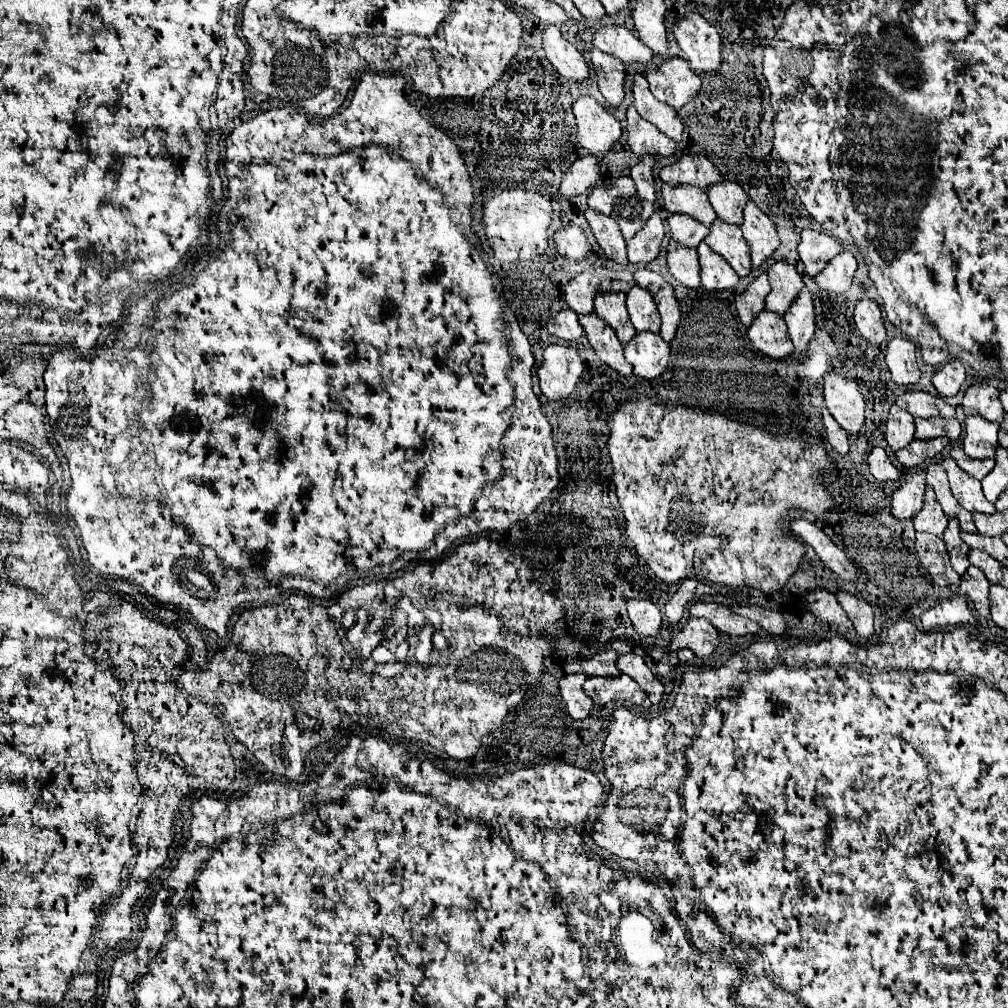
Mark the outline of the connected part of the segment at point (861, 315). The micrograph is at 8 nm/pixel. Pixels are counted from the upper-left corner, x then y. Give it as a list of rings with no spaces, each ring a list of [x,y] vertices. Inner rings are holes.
[[[861,300],[855,306],[855,324],[865,340],[875,342],[875,300]]]

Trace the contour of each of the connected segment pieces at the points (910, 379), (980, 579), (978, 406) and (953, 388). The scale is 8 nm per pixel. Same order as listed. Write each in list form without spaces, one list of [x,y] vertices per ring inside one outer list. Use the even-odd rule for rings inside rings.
[[[893,338],[885,350],[885,362],[891,370],[893,382],[897,382],[901,386],[917,384],[921,370],[917,364],[917,350],[911,340]]]
[[[975,566],[967,568],[967,572],[961,576],[959,592],[965,594],[973,602],[975,610],[983,618],[991,616],[991,612],[989,612],[989,582],[979,568],[975,568]]]
[[[973,384],[963,396],[965,414],[981,414],[989,422],[1003,422],[1003,406],[999,402],[999,390],[989,384]]]
[[[949,360],[933,374],[933,386],[937,388],[939,396],[955,396],[965,382],[967,372],[959,360]]]

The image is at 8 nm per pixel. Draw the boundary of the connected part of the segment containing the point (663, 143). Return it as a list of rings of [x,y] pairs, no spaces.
[[[635,106],[627,108],[627,136],[627,142],[637,156],[669,156],[675,152],[675,140],[671,140],[657,126],[641,118]]]

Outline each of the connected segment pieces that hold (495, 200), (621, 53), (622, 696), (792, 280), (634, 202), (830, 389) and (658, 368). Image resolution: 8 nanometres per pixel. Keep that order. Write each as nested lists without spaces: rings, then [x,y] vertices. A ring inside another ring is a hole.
[[[509,188],[491,196],[483,206],[483,228],[493,254],[501,262],[529,260],[545,252],[547,248],[547,228],[551,226],[551,200],[555,196],[543,196],[535,190]]]
[[[603,24],[593,34],[593,44],[607,54],[617,56],[627,66],[633,62],[647,64],[653,58],[651,48],[647,48],[627,26]]]
[[[619,674],[617,678],[588,677],[583,690],[595,702],[595,706],[605,706],[607,702],[621,702],[621,708],[617,706],[615,710],[625,710],[625,706],[635,706],[635,710],[649,710],[651,706],[649,698],[627,674]]]
[[[773,262],[767,270],[767,276],[771,282],[771,292],[765,300],[765,308],[783,314],[795,300],[795,294],[799,294],[803,288],[803,278],[789,262]]]
[[[629,178],[617,180],[611,188],[593,188],[587,204],[593,210],[611,216],[619,224],[625,240],[641,230],[653,214],[653,204],[639,200]]]
[[[825,374],[823,398],[827,410],[847,434],[857,434],[861,430],[865,420],[865,400],[855,380]]]
[[[639,332],[635,334],[633,340],[629,340],[625,344],[625,360],[633,366],[633,374],[635,376],[643,376],[643,378],[657,378],[665,372],[667,364],[669,364],[669,344],[653,332]]]

